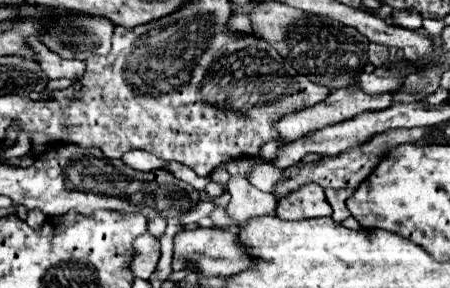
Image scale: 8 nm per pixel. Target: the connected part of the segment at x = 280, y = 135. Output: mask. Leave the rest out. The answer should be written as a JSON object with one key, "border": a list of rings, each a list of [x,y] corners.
{"border":[[[347,88],[343,90],[331,90],[329,96],[315,104],[315,106],[309,106],[305,110],[299,110],[299,112],[291,112],[291,114],[285,114],[279,122],[275,122],[275,130],[277,130],[277,140],[281,142],[293,142],[297,138],[303,138],[305,134],[309,132],[315,132],[319,128],[325,128],[325,126],[331,126],[331,124],[337,124],[337,122],[343,122],[343,120],[349,120],[361,112],[375,112],[375,110],[385,110],[391,106],[391,96],[375,96],[375,100],[371,100],[371,96],[355,96],[355,92],[347,92]]]}

